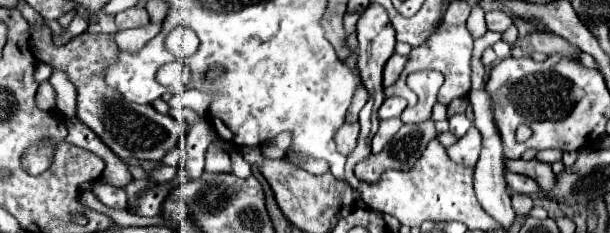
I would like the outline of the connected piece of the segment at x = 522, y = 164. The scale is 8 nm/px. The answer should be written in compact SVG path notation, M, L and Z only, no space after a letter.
M506 159L506 169L512 173L520 173L520 175L528 175L532 179L536 179L536 183L542 187L542 191L550 191L554 187L554 173L550 171L548 163L542 163L538 159Z

